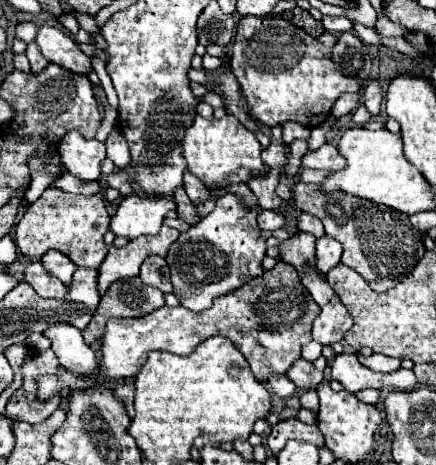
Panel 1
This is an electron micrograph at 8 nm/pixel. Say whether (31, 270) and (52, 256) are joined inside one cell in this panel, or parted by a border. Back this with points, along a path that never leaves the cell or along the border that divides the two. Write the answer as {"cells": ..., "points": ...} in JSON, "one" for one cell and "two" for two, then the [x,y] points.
{"cells":"two","points":[[39,261],[51,276],[57,277],[64,285],[69,286]]}

